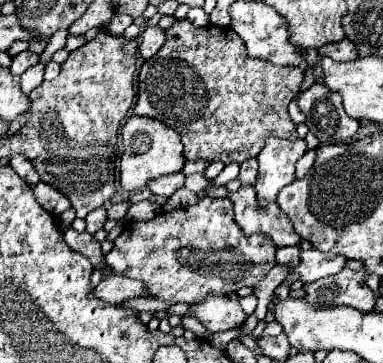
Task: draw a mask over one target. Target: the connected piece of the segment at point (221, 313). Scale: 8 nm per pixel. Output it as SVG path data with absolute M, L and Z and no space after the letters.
M208 295L202 301L190 305L188 315L198 319L210 333L226 331L246 321L246 315L238 303L238 297Z

